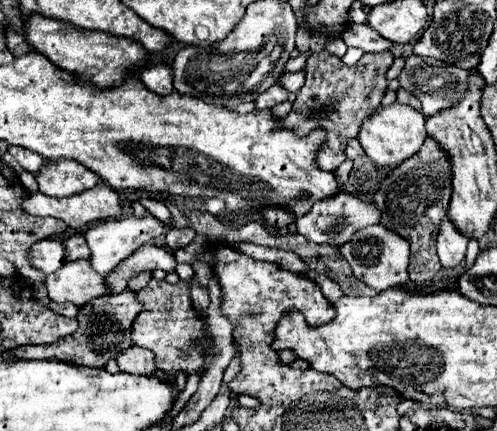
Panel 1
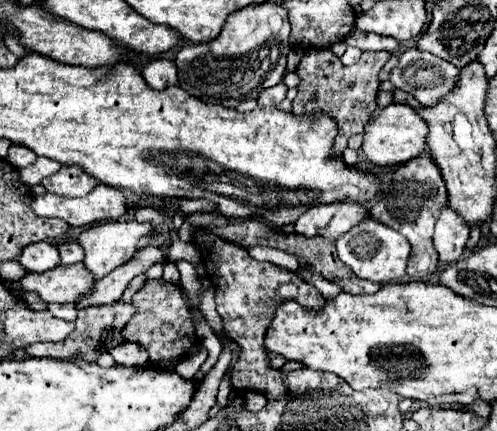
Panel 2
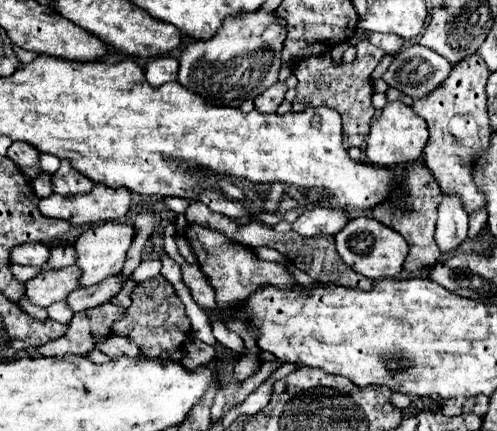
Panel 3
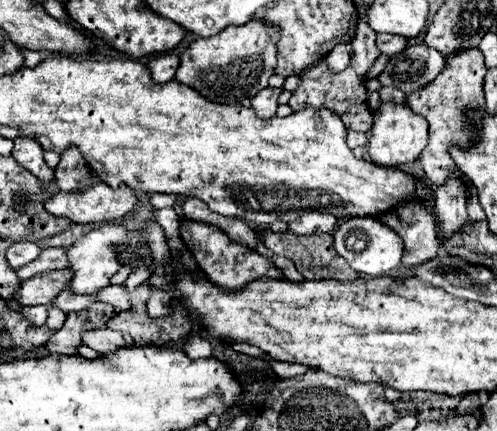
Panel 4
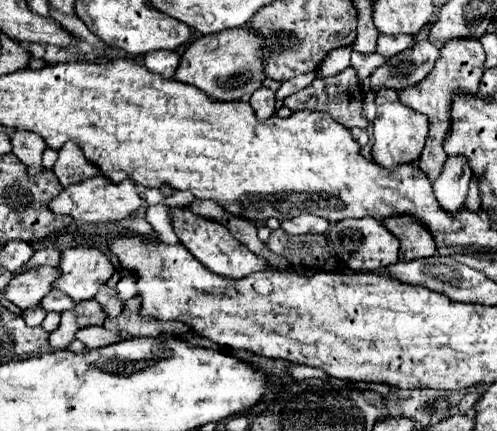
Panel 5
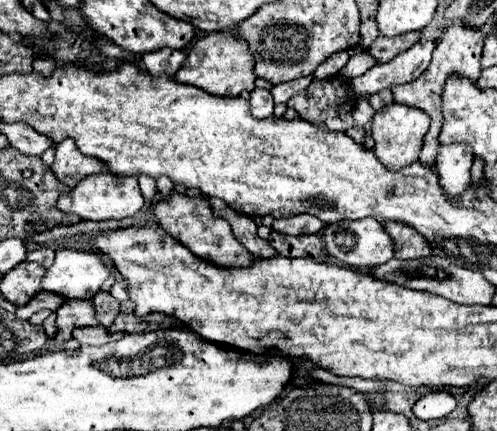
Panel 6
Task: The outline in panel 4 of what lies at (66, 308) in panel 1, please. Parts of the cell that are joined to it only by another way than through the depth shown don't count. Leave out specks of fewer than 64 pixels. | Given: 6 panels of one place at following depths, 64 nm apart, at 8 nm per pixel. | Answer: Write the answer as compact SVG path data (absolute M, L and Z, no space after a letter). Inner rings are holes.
M50 306L48 308L48 320L46 320L46 326L50 328L50 330L60 330L62 326L64 326L64 320L66 320L66 312L62 312L60 308L54 308L54 306Z

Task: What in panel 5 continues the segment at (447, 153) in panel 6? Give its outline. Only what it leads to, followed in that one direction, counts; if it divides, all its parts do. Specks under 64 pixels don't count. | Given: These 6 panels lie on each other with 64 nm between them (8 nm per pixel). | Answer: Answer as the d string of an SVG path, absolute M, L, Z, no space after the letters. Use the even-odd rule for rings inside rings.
M448 156L444 164L444 172L432 184L434 196L446 212L452 212L452 214L460 212L468 194L470 178L472 174L468 168L468 160L464 160L464 156Z

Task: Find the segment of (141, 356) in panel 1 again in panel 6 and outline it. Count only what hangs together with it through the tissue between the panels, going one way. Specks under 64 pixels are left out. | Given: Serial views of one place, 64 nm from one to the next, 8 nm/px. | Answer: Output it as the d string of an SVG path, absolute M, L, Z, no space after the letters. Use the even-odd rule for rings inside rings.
M88 326L88 328L76 328L76 332L72 334L80 344L86 346L102 346L110 342L110 334L104 326Z

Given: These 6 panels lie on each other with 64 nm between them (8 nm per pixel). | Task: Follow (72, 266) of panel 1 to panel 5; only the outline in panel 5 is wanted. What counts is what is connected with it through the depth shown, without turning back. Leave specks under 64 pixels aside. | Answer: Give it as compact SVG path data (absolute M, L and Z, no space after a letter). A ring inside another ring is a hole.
M40 266L24 274L16 274L12 284L8 284L4 296L22 310L34 308L52 290L54 282L60 278L60 270L52 266Z

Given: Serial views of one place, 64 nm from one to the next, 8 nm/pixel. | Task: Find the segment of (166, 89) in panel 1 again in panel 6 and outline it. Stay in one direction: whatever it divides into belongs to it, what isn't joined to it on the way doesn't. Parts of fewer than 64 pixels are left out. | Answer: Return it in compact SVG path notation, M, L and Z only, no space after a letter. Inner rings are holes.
M160 48L156 52L148 52L142 56L142 62L146 66L146 70L152 76L160 76L160 74L168 74L174 76L180 68L180 64L184 62L184 52L180 50L172 50L172 48Z

